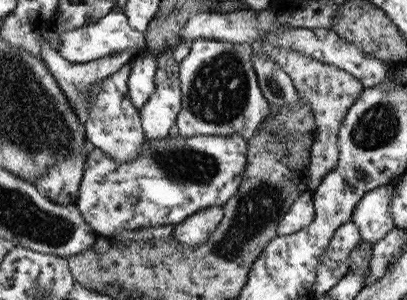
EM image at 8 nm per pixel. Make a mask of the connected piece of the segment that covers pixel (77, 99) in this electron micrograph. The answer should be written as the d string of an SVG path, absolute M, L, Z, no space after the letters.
M44 39L40 53L40 58L48 66L49 72L57 78L58 85L62 87L62 92L66 94L65 98L73 106L74 113L77 114L77 118L81 123L85 123L91 110L92 86L94 86L94 84L100 84L103 79L114 75L114 72L118 71L123 65L134 60L137 56L138 53L133 53L133 51L127 51L126 49L120 53L104 57L101 60L77 64L64 59L59 52L52 49Z

